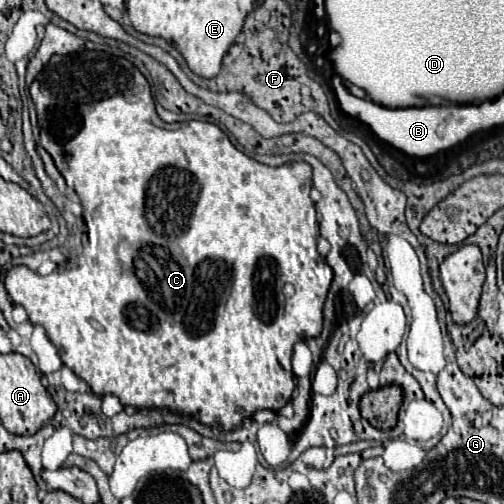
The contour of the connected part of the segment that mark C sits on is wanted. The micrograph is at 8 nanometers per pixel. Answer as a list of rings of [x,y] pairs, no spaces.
[[[81,51],[81,53],[73,53],[73,55],[53,55],[51,61],[43,67],[43,71],[37,75],[37,79],[33,81],[31,85],[31,97],[33,97],[33,103],[35,103],[35,109],[37,109],[37,117],[39,117],[39,127],[41,127],[41,145],[47,149],[47,153],[53,157],[55,166],[63,175],[64,179],[68,179],[68,182],[72,182],[75,193],[79,195],[81,199],[81,205],[83,205],[83,218],[88,228],[87,245],[83,248],[83,255],[76,259],[78,265],[68,265],[66,268],[57,269],[53,271],[51,275],[43,277],[35,271],[31,271],[29,267],[13,267],[11,271],[7,271],[7,277],[5,277],[5,289],[7,293],[11,295],[13,303],[15,305],[21,305],[25,307],[27,315],[29,315],[29,321],[33,325],[41,325],[45,331],[47,331],[47,337],[51,339],[51,343],[57,347],[59,351],[59,357],[63,361],[63,365],[67,365],[79,379],[83,379],[89,387],[91,387],[91,393],[103,397],[103,395],[115,395],[121,405],[131,405],[131,407],[137,407],[137,409],[171,409],[171,411],[181,411],[181,413],[187,413],[187,415],[193,415],[195,419],[199,419],[203,425],[209,425],[209,427],[217,427],[221,431],[233,431],[235,427],[239,427],[245,419],[253,417],[255,411],[259,409],[271,409],[271,411],[279,411],[281,407],[285,407],[285,403],[291,399],[291,393],[295,389],[295,375],[291,371],[291,355],[293,355],[293,345],[295,341],[305,341],[307,337],[317,337],[321,333],[321,325],[323,325],[323,303],[325,303],[327,293],[329,291],[329,285],[331,285],[331,279],[333,279],[333,271],[331,267],[327,265],[325,257],[319,257],[317,253],[317,235],[319,235],[319,225],[317,225],[317,219],[315,219],[315,205],[311,201],[310,191],[312,189],[312,168],[307,165],[306,162],[293,162],[281,165],[281,167],[269,167],[269,165],[263,165],[263,163],[257,163],[255,159],[243,155],[241,151],[237,151],[233,147],[233,143],[229,141],[229,137],[211,122],[207,121],[187,121],[166,123],[162,121],[158,114],[155,113],[155,103],[153,103],[153,97],[151,97],[151,89],[149,89],[149,83],[147,79],[141,75],[141,71],[131,63],[127,61],[125,57],[113,57],[113,55],[107,55],[103,51]]]

